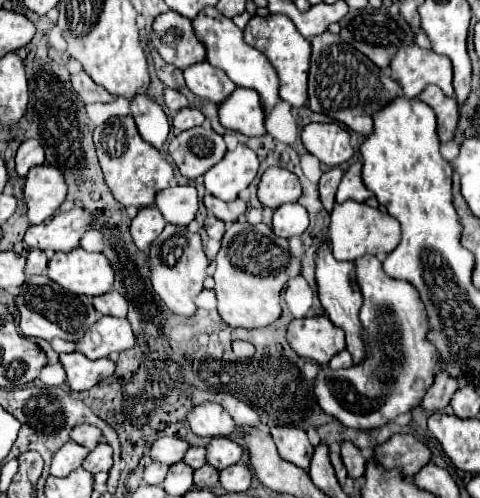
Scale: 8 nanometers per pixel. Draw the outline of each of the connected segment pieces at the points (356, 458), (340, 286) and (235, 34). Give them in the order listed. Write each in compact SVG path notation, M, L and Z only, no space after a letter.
M343 442L343 446L341 446L341 458L343 458L343 464L347 468L349 478L359 480L365 474L367 460L361 456L359 448L355 448L351 442Z
M323 244L319 248L315 262L317 262L315 276L317 276L317 288L319 288L321 306L325 308L329 320L345 332L347 350L353 356L353 364L359 364L365 358L365 342L361 338L361 322L359 322L359 310L361 310L361 304L363 304L363 298L361 298L361 292L359 292L357 282L355 282L355 266L353 266L353 262L335 260L327 244Z
M205 8L193 20L193 28L195 28L195 36L207 50L207 62L213 64L215 68L221 68L237 86L257 90L261 96L261 106L265 114L269 114L275 108L275 104L281 100L279 98L279 76L275 68L271 66L271 62L261 52L257 52L253 46L247 46L247 42L243 40L243 30L239 30L233 24L233 20L225 18L217 8Z

